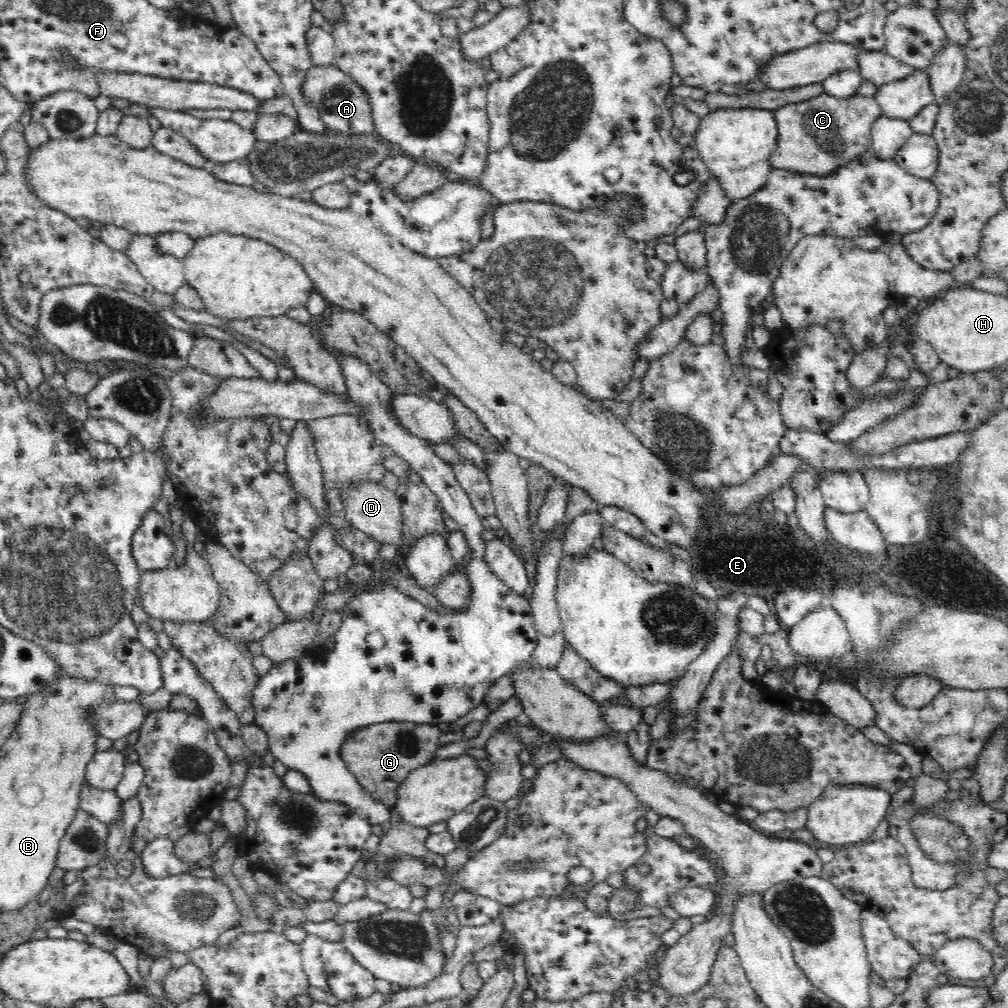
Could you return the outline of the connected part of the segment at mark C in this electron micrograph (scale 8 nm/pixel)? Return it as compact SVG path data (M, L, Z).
M822 93L820 96L787 104L774 111L778 127L778 147L770 156L772 168L797 172L799 175L828 176L833 175L838 168L858 159L871 149L872 127L876 119L880 117L881 110L874 97L852 95L848 98L836 98Z

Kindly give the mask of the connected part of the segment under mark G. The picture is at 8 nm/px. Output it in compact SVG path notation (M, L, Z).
M383 722L360 727L349 735L341 748L341 755L347 768L356 776L360 784L370 795L392 808L397 796L399 784L418 766L428 764L435 758L434 751L440 747L437 743L440 727L436 724L416 724L415 722Z

